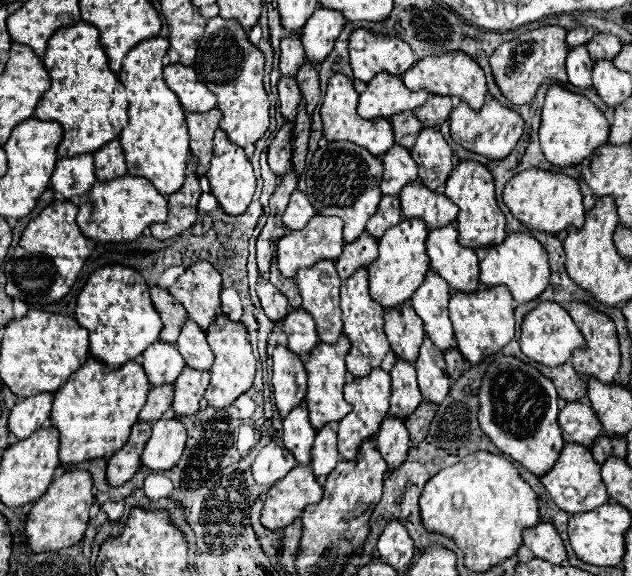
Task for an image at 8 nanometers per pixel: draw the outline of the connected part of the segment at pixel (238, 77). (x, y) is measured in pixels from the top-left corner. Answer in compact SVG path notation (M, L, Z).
M216 16L206 22L204 36L198 44L194 70L198 80L206 84L206 88L218 98L218 110L222 112L220 130L224 130L232 144L240 148L256 144L270 126L270 102L262 84L264 54L248 42L248 34L236 20L224 20Z

